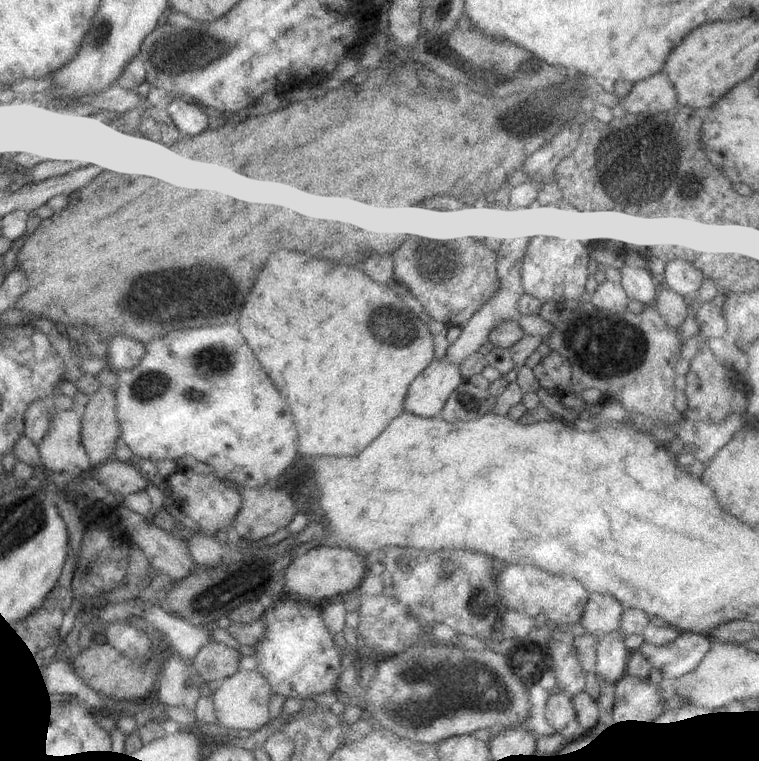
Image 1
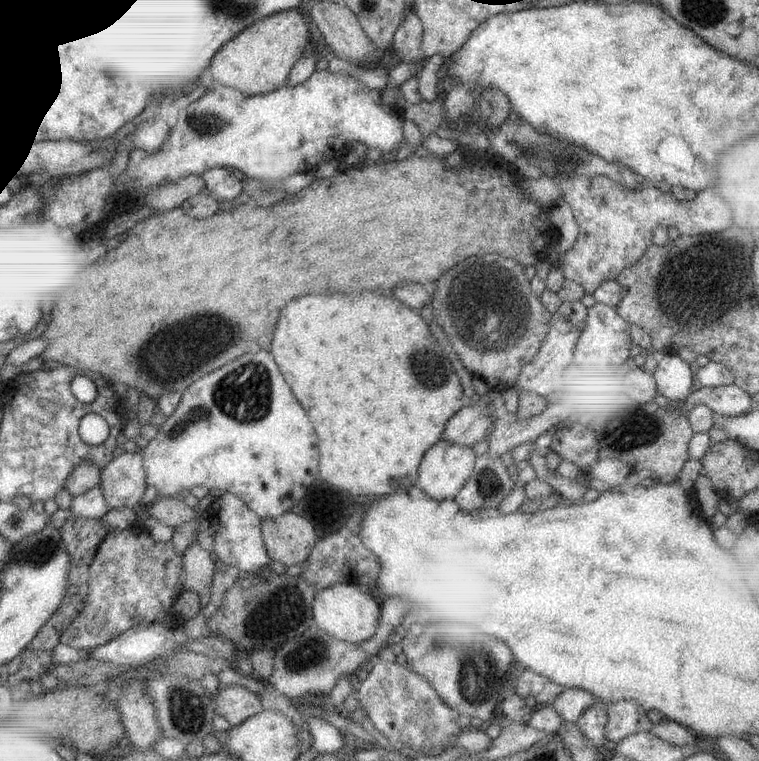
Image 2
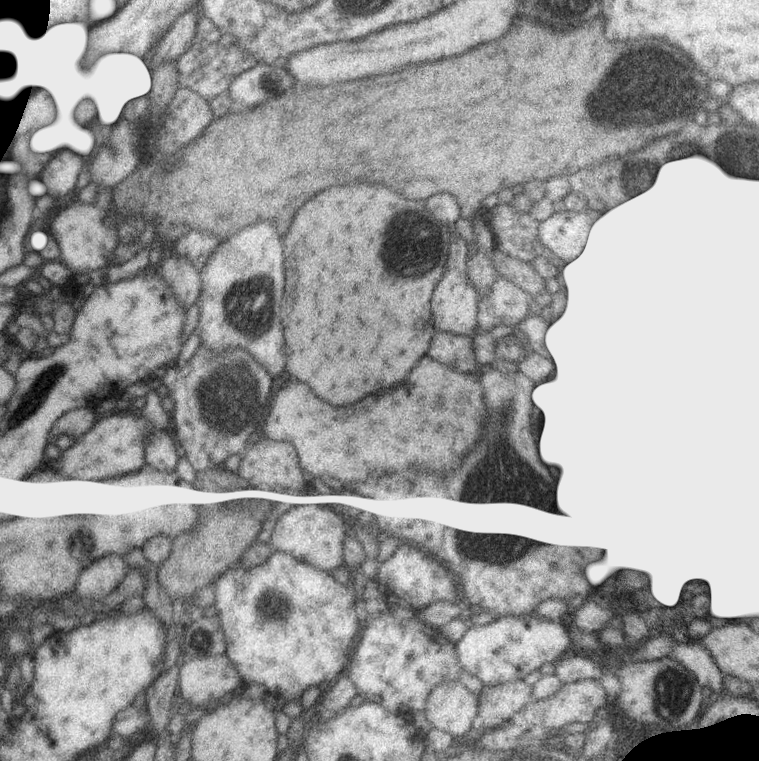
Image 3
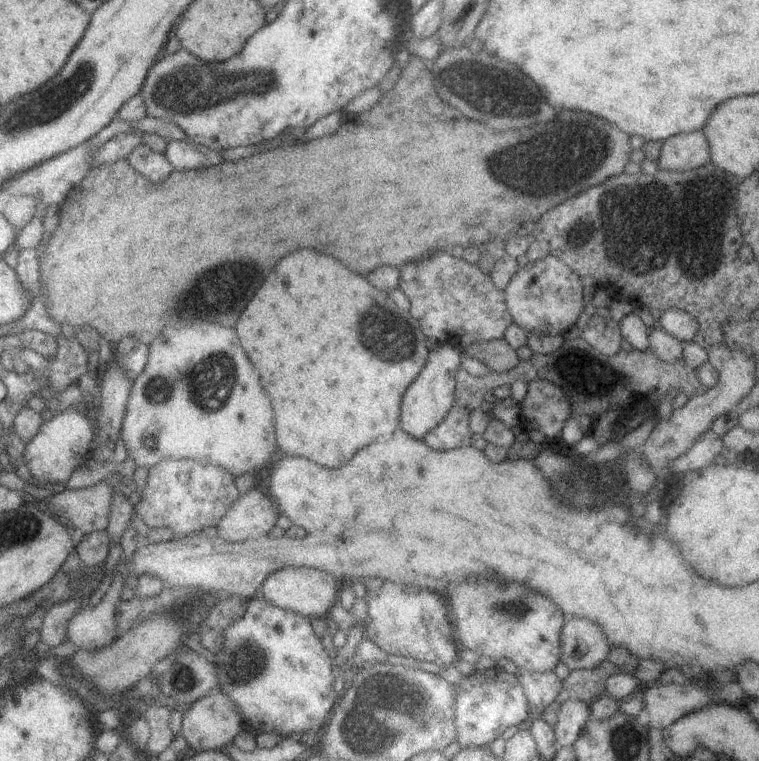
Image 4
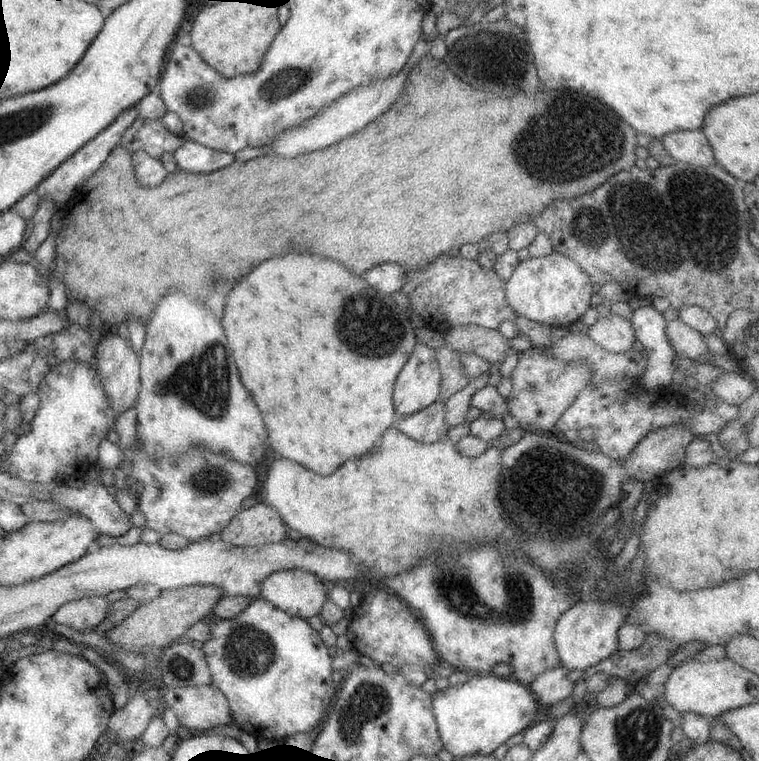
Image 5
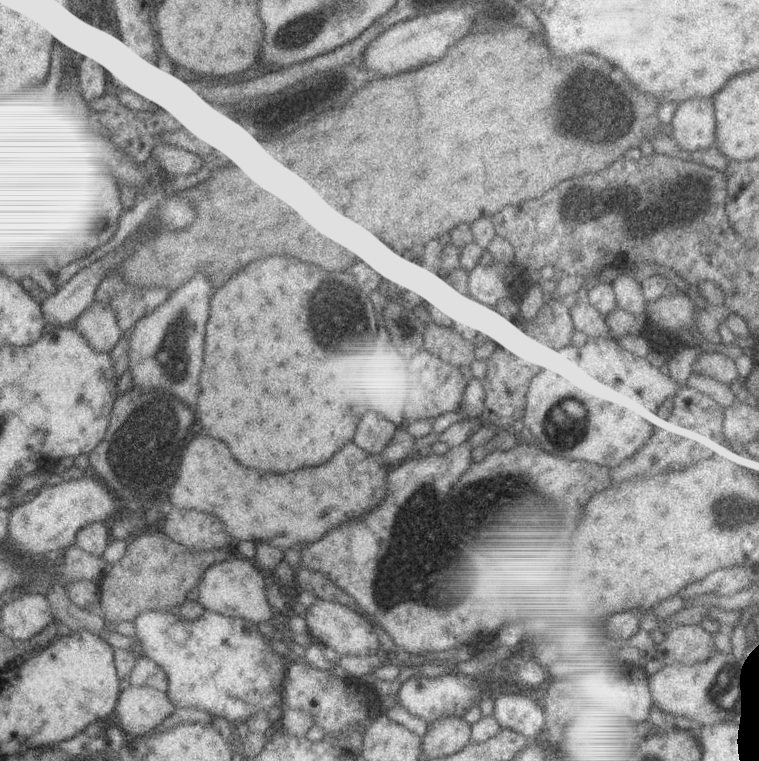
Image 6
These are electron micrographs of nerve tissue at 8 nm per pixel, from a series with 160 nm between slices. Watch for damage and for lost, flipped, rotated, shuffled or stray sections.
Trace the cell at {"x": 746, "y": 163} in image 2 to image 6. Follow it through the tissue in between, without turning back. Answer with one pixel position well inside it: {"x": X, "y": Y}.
{"x": 755, "y": 112}

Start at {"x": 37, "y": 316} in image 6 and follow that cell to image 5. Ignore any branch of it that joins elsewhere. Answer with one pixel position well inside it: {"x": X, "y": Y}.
{"x": 15, "y": 292}

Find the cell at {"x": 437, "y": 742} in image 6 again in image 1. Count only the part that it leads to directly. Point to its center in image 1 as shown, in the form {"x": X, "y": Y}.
{"x": 511, "y": 749}

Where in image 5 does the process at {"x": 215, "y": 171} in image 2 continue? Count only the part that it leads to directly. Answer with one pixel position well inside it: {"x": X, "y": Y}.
{"x": 189, "y": 157}

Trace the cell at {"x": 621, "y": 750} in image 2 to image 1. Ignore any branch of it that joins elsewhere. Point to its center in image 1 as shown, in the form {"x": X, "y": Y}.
{"x": 675, "y": 660}

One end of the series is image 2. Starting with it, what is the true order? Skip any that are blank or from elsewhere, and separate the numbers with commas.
2, 1, 4, 5, 3, 6

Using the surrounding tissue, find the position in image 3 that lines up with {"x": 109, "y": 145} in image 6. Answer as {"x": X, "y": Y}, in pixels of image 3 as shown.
{"x": 201, "y": 75}

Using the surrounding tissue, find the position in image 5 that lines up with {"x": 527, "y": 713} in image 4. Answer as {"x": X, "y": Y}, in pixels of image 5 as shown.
{"x": 524, "y": 725}

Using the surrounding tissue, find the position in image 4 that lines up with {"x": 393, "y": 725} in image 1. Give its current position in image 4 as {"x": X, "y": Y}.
{"x": 362, "y": 747}

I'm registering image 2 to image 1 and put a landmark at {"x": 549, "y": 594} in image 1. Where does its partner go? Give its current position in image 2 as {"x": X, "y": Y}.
{"x": 541, "y": 686}

